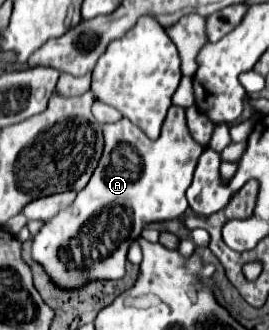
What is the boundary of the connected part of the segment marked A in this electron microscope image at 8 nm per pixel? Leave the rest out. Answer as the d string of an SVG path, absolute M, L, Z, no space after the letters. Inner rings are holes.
M173 105L169 109L157 141L151 141L125 117L117 123L103 125L103 137L105 149L87 187L77 193L69 207L49 219L33 241L33 259L45 267L55 283L63 283L63 287L79 287L79 283L87 283L87 279L121 279L125 275L127 249L141 229L147 223L177 219L189 207L185 191L191 185L203 147L189 133L183 107ZM101 223L117 223L115 257L109 239L111 231ZM81 233L85 233L85 237L79 237Z

